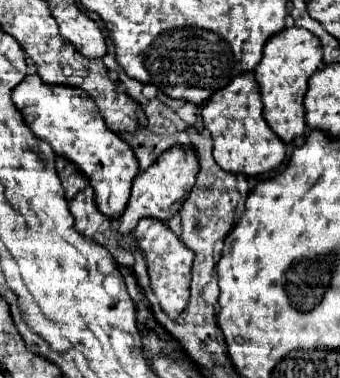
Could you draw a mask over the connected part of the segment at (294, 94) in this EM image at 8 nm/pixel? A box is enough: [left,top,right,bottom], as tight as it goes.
[254,27,324,143]

